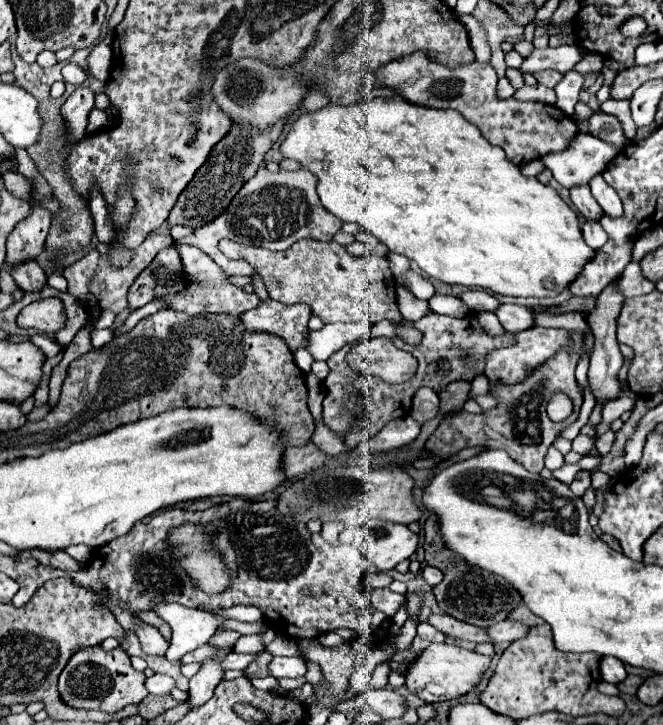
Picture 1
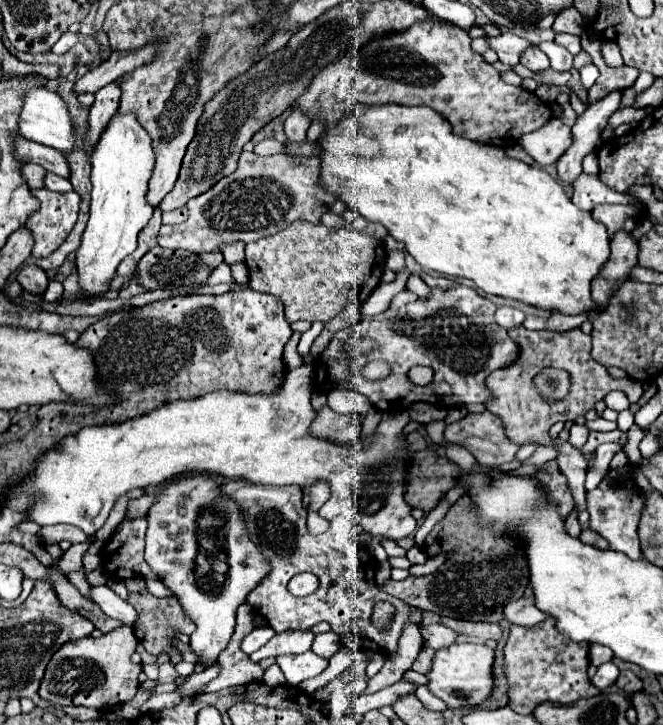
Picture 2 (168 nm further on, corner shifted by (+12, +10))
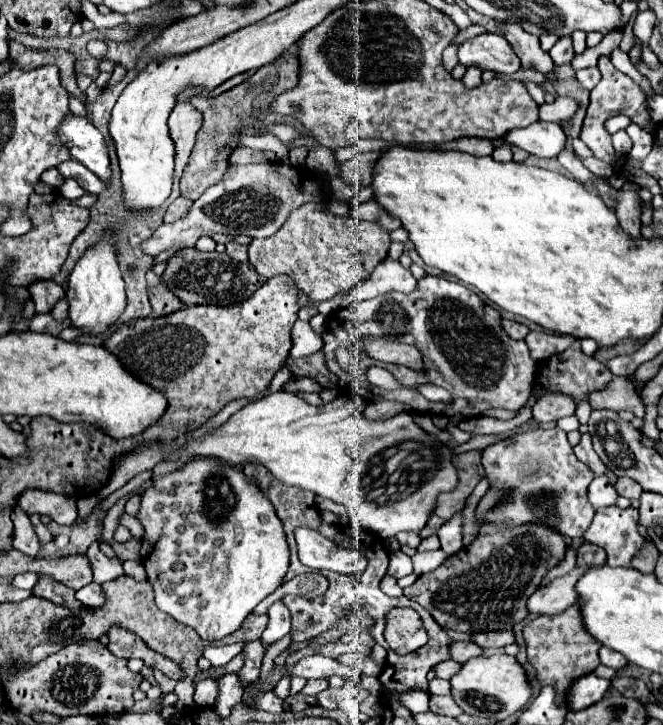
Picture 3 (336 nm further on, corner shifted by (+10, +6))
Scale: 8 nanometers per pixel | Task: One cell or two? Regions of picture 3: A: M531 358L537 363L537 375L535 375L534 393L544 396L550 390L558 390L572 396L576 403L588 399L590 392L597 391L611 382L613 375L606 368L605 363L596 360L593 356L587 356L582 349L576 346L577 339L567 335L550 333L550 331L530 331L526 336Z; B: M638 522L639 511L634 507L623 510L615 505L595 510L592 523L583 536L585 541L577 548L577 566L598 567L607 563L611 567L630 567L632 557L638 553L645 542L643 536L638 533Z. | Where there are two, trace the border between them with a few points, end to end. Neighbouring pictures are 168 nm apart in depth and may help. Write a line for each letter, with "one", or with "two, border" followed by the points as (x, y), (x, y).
A: two, border (574, 345), (568, 346), (559, 353), (555, 353), (537, 363)
B: two, border (584, 541), (589, 541), (599, 546), (605, 552), (607, 562)

